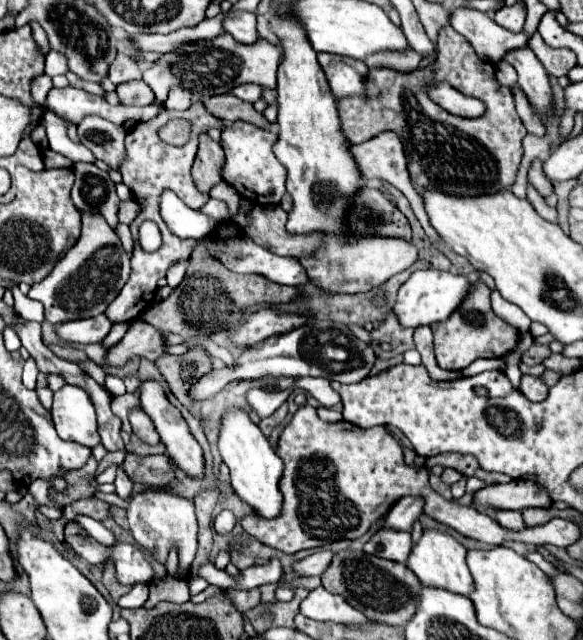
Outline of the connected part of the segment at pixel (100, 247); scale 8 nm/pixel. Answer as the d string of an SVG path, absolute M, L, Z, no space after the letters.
M82 213L82 235L76 245L64 255L62 263L54 271L30 287L28 297L44 305L44 315L50 323L62 323L66 319L86 319L104 313L104 309L116 299L130 277L130 255L122 251L122 243L102 215Z

